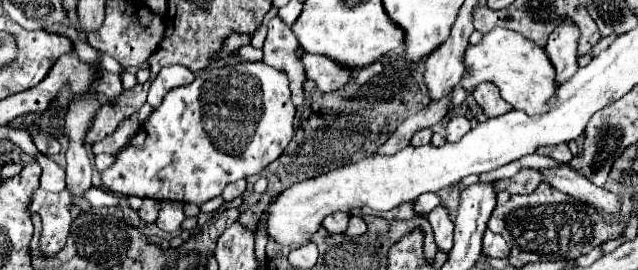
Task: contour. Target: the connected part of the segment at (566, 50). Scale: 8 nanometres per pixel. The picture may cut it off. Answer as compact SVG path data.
M564 22L554 28L554 32L550 34L548 44L544 48L556 70L554 82L558 82L558 86L562 82L566 82L570 76L574 76L574 72L578 70L578 66L576 66L578 34L580 32L572 22Z

